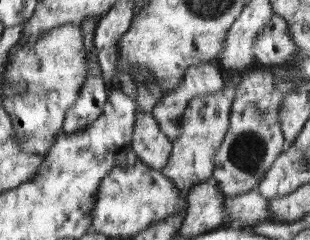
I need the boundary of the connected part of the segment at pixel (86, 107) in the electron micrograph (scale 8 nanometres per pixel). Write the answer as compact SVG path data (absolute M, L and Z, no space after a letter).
M87 16L79 26L83 34L85 57L87 58L87 81L80 87L77 99L64 114L61 133L74 133L86 129L100 118L107 97L106 84L100 76L92 36L99 18Z

